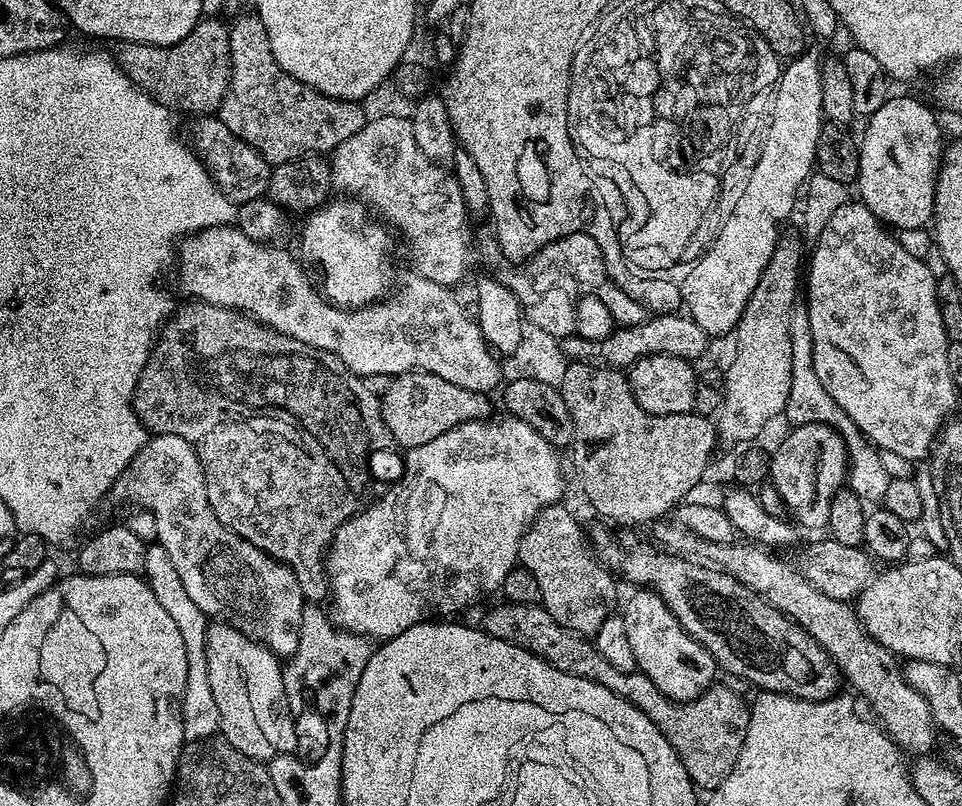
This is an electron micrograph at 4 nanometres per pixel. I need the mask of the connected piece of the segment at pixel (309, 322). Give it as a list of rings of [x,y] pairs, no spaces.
[[[236,226],[207,228],[195,232],[192,236],[185,236],[178,244],[180,280],[184,283],[185,290],[192,295],[189,297],[205,304],[235,308],[236,311],[255,318],[259,323],[275,328],[284,336],[308,344],[314,350],[321,353],[333,352],[345,364],[343,367],[349,373],[361,378],[391,378],[400,376],[403,372],[429,372],[438,378],[446,378],[446,382],[454,382],[454,386],[485,394],[491,393],[490,390],[496,383],[501,383],[501,361],[490,351],[477,321],[469,313],[469,317],[464,313],[464,308],[456,301],[456,296],[452,293],[455,291],[451,287],[430,282],[419,274],[412,274],[401,286],[397,296],[349,310],[329,302],[317,289],[316,293],[307,274],[300,269],[299,262],[286,249],[272,247],[276,246],[251,240]]]

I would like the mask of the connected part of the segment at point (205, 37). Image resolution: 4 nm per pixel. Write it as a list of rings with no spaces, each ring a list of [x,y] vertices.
[[[204,18],[190,34],[186,34],[186,38],[182,38],[182,42],[169,44],[167,48],[129,40],[117,43],[114,59],[140,91],[173,113],[212,114],[224,99],[228,75],[232,72],[228,57],[228,29],[229,25],[223,24],[220,18]]]

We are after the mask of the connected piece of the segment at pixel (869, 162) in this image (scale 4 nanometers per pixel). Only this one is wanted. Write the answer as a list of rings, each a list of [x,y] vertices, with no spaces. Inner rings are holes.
[[[893,95],[874,115],[867,117],[864,137],[858,140],[860,196],[869,210],[889,229],[923,228],[933,219],[936,210],[936,177],[942,163],[946,139],[940,133],[936,116],[920,100],[912,96]]]

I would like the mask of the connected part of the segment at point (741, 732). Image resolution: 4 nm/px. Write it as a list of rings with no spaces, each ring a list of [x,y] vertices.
[[[500,602],[497,608],[492,608],[485,614],[482,631],[502,642],[524,648],[550,666],[566,674],[574,674],[574,678],[598,682],[598,686],[606,686],[606,690],[629,700],[642,714],[646,714],[646,718],[650,718],[650,722],[654,722],[654,726],[658,726],[697,789],[711,790],[718,787],[730,774],[734,762],[738,762],[742,742],[746,742],[750,708],[734,689],[713,686],[693,700],[672,700],[669,696],[663,696],[658,686],[654,686],[654,682],[650,682],[644,672],[614,670],[614,666],[610,666],[610,662],[598,654],[591,639],[566,630],[554,622],[554,618],[550,618],[548,611],[540,604]]]

